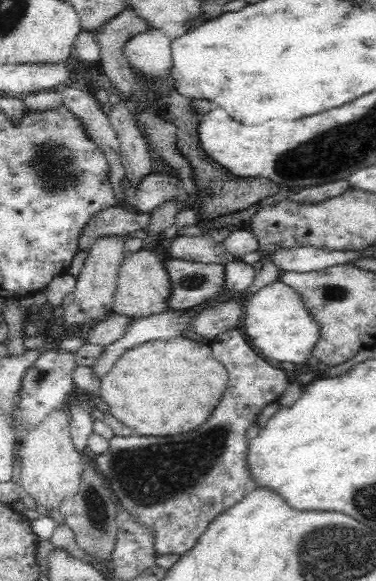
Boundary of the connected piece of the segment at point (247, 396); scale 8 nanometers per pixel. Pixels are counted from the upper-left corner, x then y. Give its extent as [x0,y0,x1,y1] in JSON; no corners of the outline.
[91,328,292,556]

